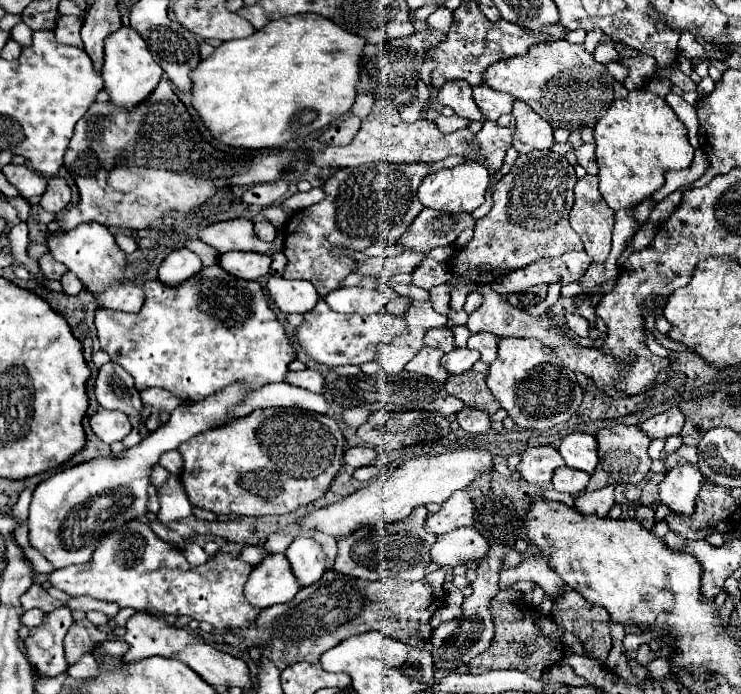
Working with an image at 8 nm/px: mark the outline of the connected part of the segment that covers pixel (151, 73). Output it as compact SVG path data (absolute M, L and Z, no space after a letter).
M122 26L120 30L116 30L114 34L110 34L106 38L102 78L104 78L104 90L108 92L112 104L132 110L156 90L158 82L162 80L162 70L154 62L152 54L148 52L148 46L142 40L142 36L136 30L132 30L130 26L126 26L126 28Z

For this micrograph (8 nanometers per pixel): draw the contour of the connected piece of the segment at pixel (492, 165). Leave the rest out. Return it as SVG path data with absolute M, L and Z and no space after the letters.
M492 120L484 122L484 128L476 134L476 140L480 144L480 152L486 154L484 166L492 172L498 172L504 160L506 150L512 146L512 128L502 128Z

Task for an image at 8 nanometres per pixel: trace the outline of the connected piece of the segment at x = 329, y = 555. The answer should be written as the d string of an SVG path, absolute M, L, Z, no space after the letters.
M314 534L312 538L320 542L324 554L326 554L326 570L332 570L332 566L334 566L334 558L336 558L336 552L338 552L338 548L336 548L336 540L334 540L332 536L326 536L326 534Z

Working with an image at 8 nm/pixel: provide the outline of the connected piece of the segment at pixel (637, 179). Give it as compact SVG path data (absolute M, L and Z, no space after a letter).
M632 90L628 98L614 100L608 114L594 128L594 142L596 142L596 158L600 166L600 174L598 174L600 192L614 212L634 208L642 200L650 198L652 192L664 186L666 172L688 168L694 158L694 148L688 142L686 126L678 120L678 116L666 104L664 98L646 90Z

